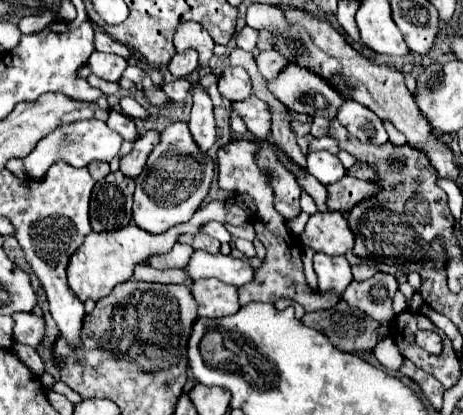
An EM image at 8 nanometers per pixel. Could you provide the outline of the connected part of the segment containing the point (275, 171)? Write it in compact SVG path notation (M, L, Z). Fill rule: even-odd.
M251 138L261 144L261 152L257 152L257 164L269 172L269 186L273 188L275 194L275 208L277 212L285 218L297 218L301 208L299 208L299 196L301 196L301 186L297 184L297 178L293 172L289 172L277 158L273 146L267 140L261 138Z

